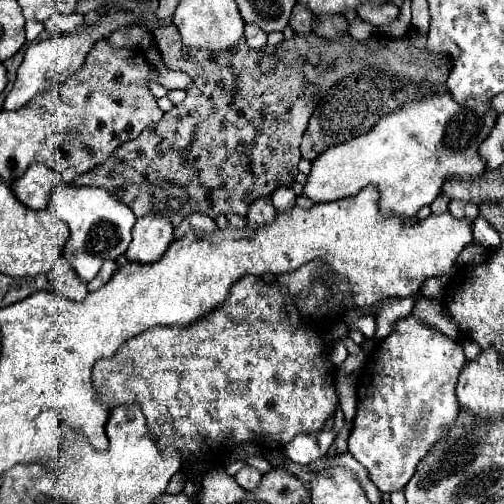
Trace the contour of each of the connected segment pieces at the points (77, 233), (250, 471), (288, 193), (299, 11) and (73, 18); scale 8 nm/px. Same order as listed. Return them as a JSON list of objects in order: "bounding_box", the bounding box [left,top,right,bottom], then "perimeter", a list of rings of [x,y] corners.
[{"bounding_box":[51,182,135,282],"perimeter":[[[59,182],[51,194],[51,208],[69,226],[69,240],[63,246],[63,258],[85,282],[97,276],[103,260],[115,260],[127,250],[131,242],[131,228],[135,224],[135,216],[129,206],[115,200],[105,188],[71,186]]]},{"bounding_box":[235,466,261,490],"perimeter":[[[245,466],[243,470],[239,470],[237,474],[235,474],[235,480],[237,480],[237,484],[239,486],[243,486],[245,490],[255,490],[257,486],[259,486],[259,482],[261,482],[261,472],[259,470],[255,470],[255,468],[251,468],[251,466]]]},{"bounding_box":[271,186,295,212],"perimeter":[[[279,186],[279,188],[275,188],[273,194],[271,194],[271,202],[275,204],[275,208],[277,208],[279,212],[285,212],[285,210],[289,210],[289,208],[295,206],[295,192],[293,192],[291,188]]]},{"bounding_box":[289,4,315,34],"perimeter":[[[295,4],[293,12],[291,12],[291,20],[289,20],[289,26],[293,28],[293,32],[295,34],[307,34],[307,32],[311,32],[313,22],[315,22],[315,16],[309,14],[307,6]]]},{"bounding_box":[45,12,83,34],"perimeter":[[[73,12],[73,14],[55,14],[53,18],[49,18],[45,22],[45,30],[55,32],[55,34],[63,34],[63,32],[73,32],[73,28],[83,24],[83,14]]]}]

